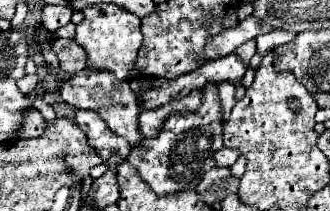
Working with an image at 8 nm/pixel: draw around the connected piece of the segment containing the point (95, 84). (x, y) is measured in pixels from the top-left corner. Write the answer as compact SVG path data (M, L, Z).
M89 68L73 76L65 74L61 78L67 80L67 84L61 88L61 98L67 104L75 108L95 110L107 122L111 132L115 132L117 136L123 136L131 148L143 142L143 134L139 132L139 124L137 124L137 116L139 116L137 98L135 98L135 92L129 88L127 80L117 80L111 72L99 72L99 70L89 70Z

